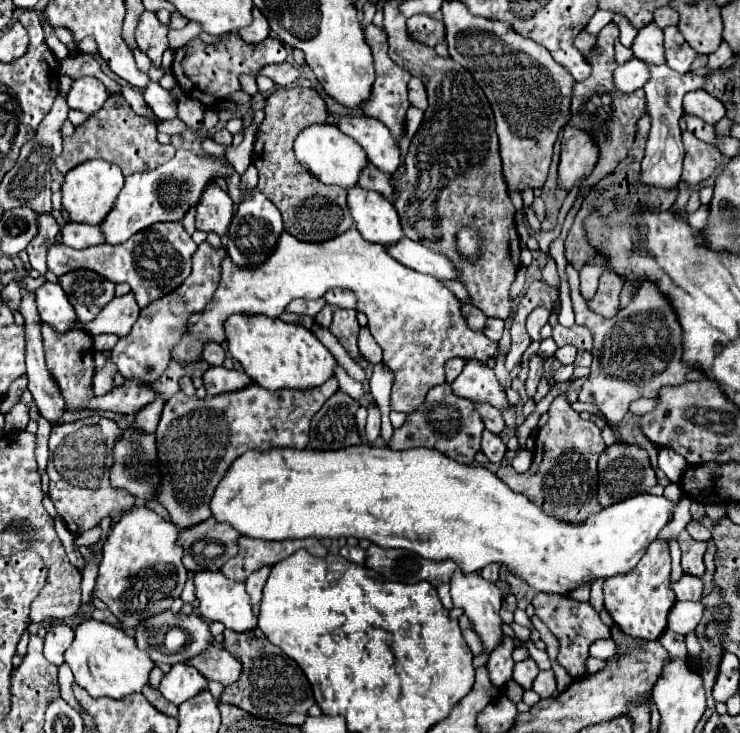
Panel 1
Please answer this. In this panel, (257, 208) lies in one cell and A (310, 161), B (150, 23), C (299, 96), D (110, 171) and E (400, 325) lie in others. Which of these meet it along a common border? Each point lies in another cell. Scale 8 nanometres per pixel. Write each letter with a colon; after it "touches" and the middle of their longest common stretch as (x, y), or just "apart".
A: apart
B: apart
C: touches (273, 205)
D: apart
E: touches (262, 263)

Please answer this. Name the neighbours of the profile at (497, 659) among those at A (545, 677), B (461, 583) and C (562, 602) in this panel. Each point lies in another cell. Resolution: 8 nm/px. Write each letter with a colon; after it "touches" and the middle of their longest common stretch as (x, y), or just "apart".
A: apart
B: touches (493, 648)
C: apart

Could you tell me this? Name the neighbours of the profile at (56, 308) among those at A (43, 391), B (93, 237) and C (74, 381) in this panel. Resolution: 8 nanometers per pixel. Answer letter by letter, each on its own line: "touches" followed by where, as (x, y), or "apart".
A: touches (36, 307)
B: apart
C: touches (57, 329)

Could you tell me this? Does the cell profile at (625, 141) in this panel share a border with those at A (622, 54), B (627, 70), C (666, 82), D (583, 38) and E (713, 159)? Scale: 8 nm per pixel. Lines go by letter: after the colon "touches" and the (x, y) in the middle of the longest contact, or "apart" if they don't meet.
A: touches (614, 52)
B: touches (621, 90)
C: touches (644, 100)
D: touches (593, 46)
E: apart

